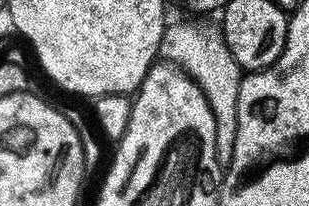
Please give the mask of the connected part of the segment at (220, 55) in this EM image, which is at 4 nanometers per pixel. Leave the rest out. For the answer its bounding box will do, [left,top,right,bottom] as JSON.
[161,21,241,164]

